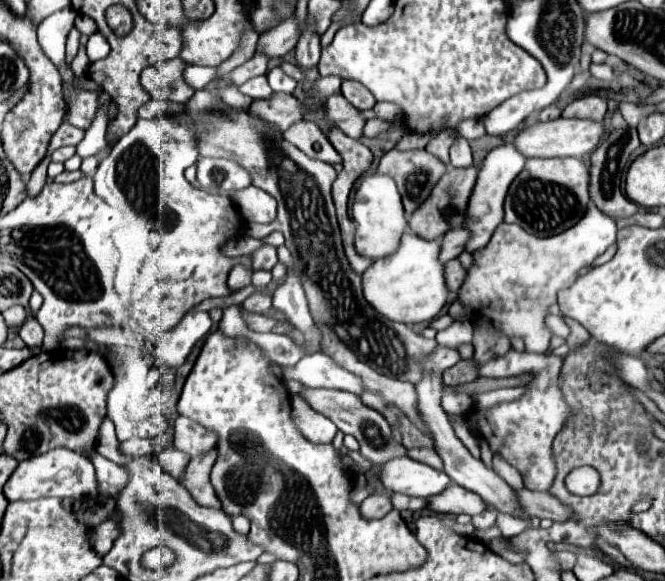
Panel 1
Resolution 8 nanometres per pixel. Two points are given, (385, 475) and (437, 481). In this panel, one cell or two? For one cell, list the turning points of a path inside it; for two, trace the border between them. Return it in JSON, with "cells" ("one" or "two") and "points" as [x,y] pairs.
{"cells":"one","points":[[388,479]]}

